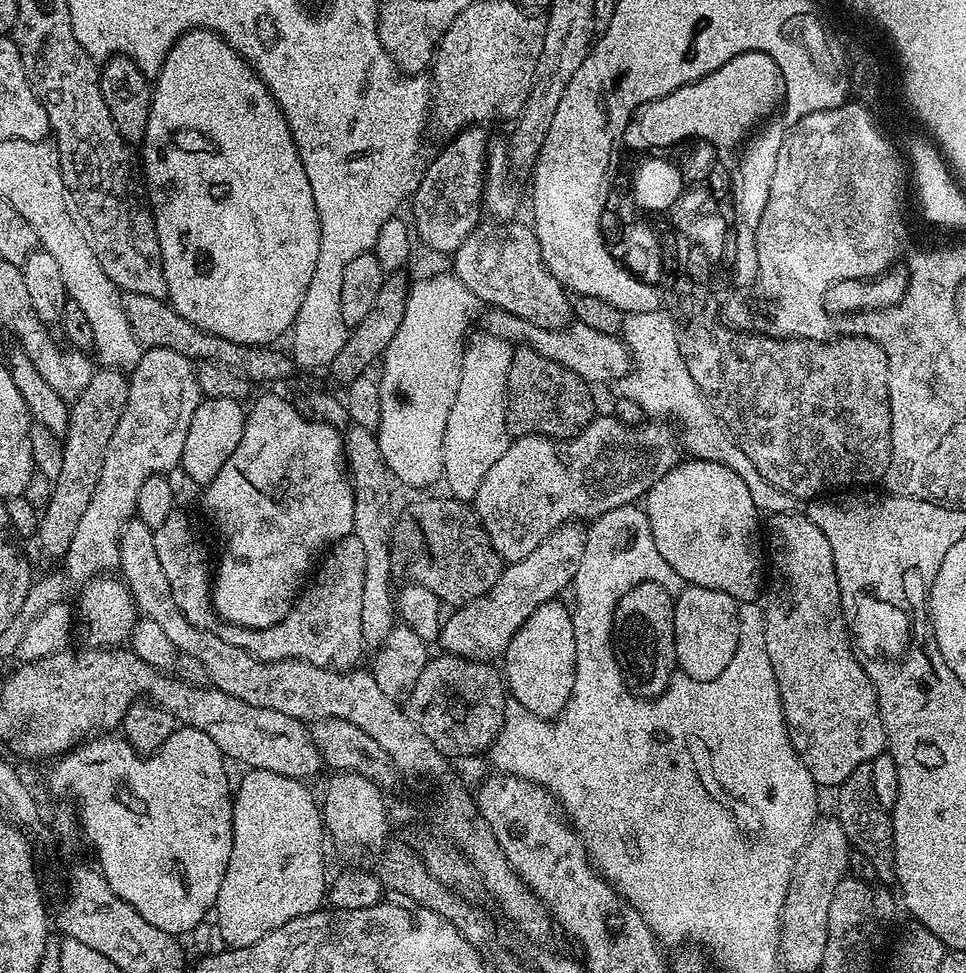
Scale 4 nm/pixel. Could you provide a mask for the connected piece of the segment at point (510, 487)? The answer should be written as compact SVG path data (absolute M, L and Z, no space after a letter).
M600 414L569 440L554 440L550 436L535 434L515 437L506 454L486 470L486 478L482 478L482 486L478 486L474 509L502 560L521 560L536 549L542 538L563 524L575 520L588 522L623 504L636 504L648 495L658 478L675 468L681 460L682 448L671 423L645 422L631 428L617 420L615 415Z

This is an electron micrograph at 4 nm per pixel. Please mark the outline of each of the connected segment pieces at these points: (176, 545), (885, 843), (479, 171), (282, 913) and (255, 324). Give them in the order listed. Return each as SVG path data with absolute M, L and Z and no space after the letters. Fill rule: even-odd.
M173 510L170 518L166 518L162 526L155 528L154 550L158 550L158 562L162 562L162 571L166 574L166 582L170 582L172 587L174 602L180 607L184 617L191 624L207 629L208 619L213 619L214 616L211 601L214 568L211 563L208 565L208 552L204 549L203 542L196 537L191 522L180 510Z
M870 763L858 766L850 778L839 785L836 796L834 815L842 826L849 845L864 855L864 860L876 871L877 881L889 882L896 879L896 863L894 862L894 834L892 833L892 818L889 809L884 808L874 798L874 782L870 778Z
M469 126L452 140L432 161L427 161L420 184L410 197L411 223L415 235L436 252L454 254L481 223L480 199L484 196L484 170L488 163L490 140L483 127Z
M253 768L243 774L245 776L241 778L240 785L238 783L235 785L232 798L232 849L230 850L230 862L226 866L226 874L222 878L222 886L218 890L218 898L214 905L214 917L216 916L216 922L220 925L220 936L225 940L223 943L229 948L250 946L254 942L261 940L266 934L286 926L286 922L290 922L294 918L321 911L322 905L326 900L326 876L324 880L324 840L326 844L326 829L324 827L322 808L318 803L317 797L316 800L312 797L312 792L307 788L309 786L307 783L291 780L288 776L274 774L270 770Z
M191 28L176 39L174 46L166 54L160 73L154 77L150 118L146 122L143 148L142 175L162 250L168 303L175 312L182 314L182 318L186 318L186 322L194 322L194 326L210 334L230 338L230 342L261 346L276 342L283 332L287 333L295 324L298 306L302 306L302 298L306 298L310 278L314 278L314 266L318 266L320 249L320 223L318 209L314 206L314 190L310 190L310 178L306 178L306 170L290 134L290 126L278 102L270 94L266 82L218 33L211 32L208 28Z

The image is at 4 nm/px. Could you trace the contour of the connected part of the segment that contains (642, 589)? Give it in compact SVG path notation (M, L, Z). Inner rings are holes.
M658 582L634 586L618 602L612 619L612 649L629 690L636 696L660 696L677 671L674 596Z

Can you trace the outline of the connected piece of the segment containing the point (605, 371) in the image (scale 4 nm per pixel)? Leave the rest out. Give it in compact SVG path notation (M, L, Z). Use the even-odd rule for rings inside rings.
M489 307L483 316L483 327L493 336L498 336L513 346L525 344L538 350L542 358L550 358L550 362L558 362L558 366L566 366L566 370L578 374L578 378L582 378L590 386L608 383L611 385L632 371L632 356L620 336L601 334L599 330L579 322L569 323L563 328L534 326L501 308Z

